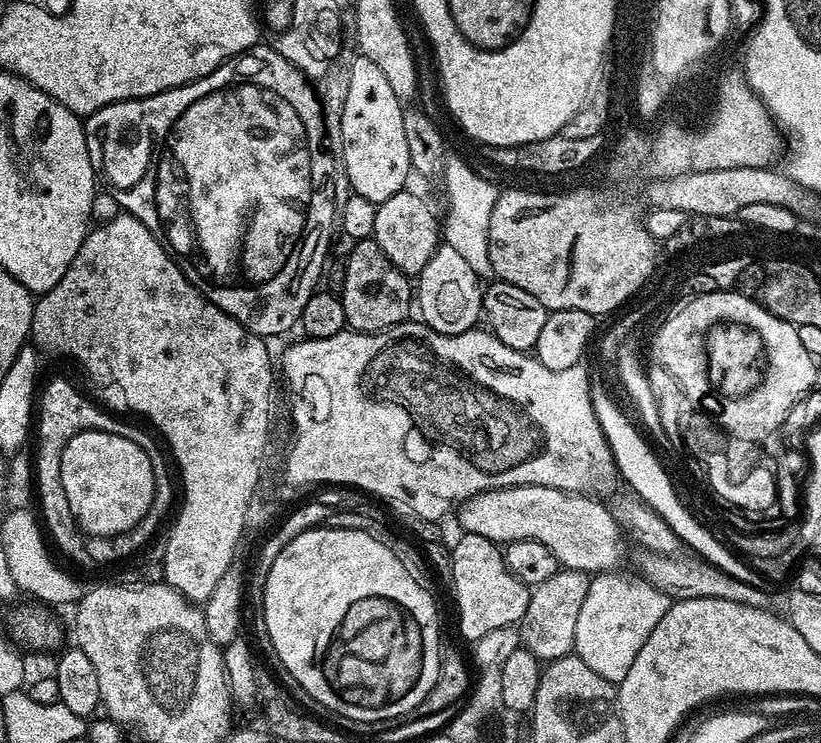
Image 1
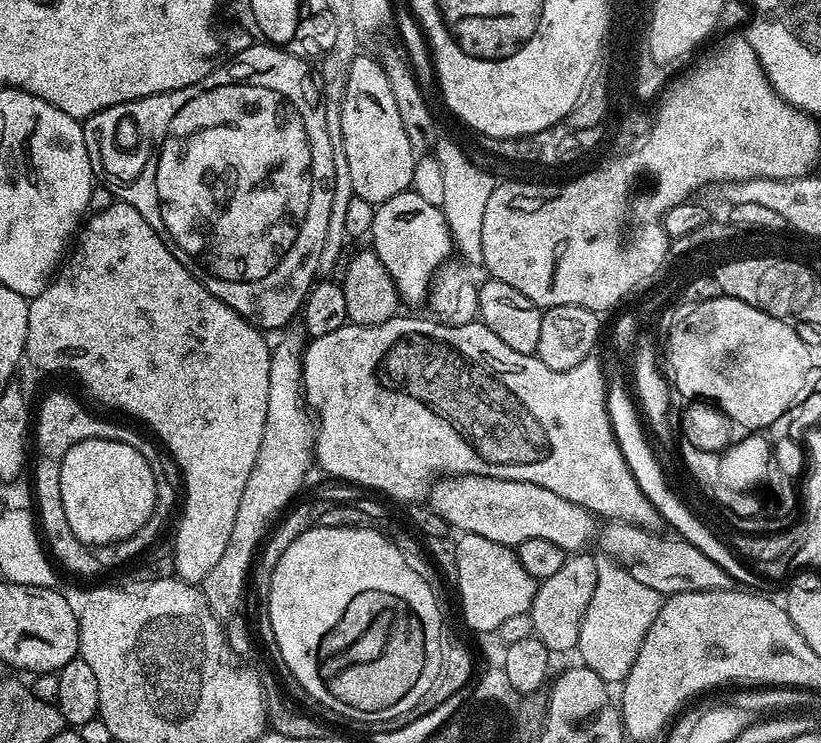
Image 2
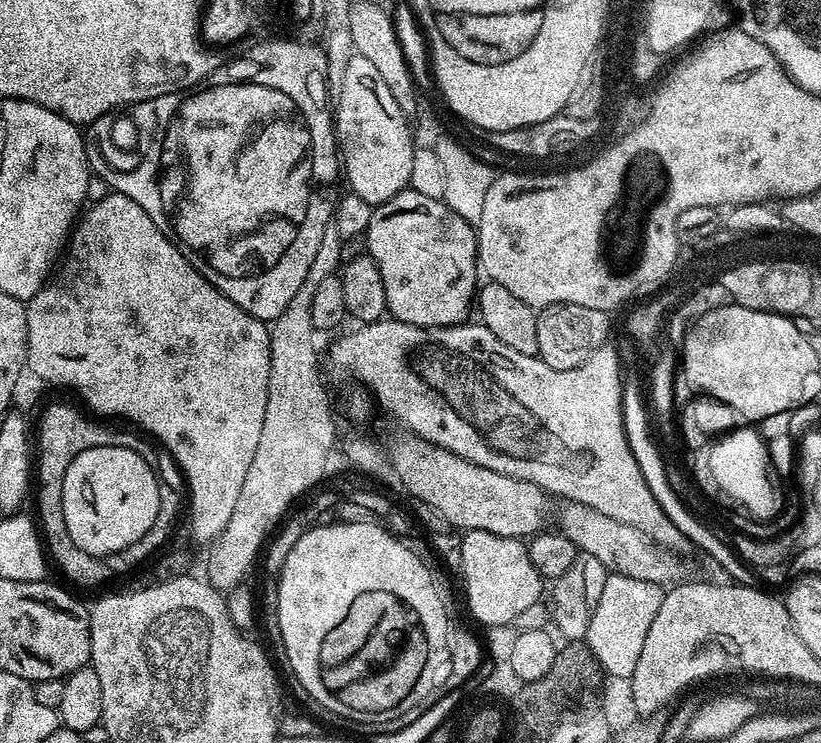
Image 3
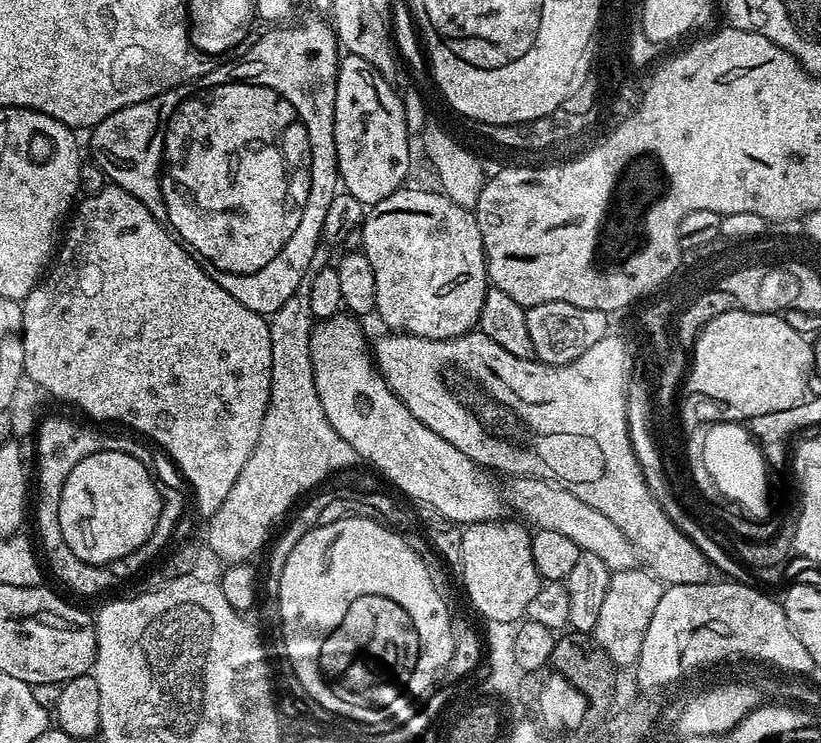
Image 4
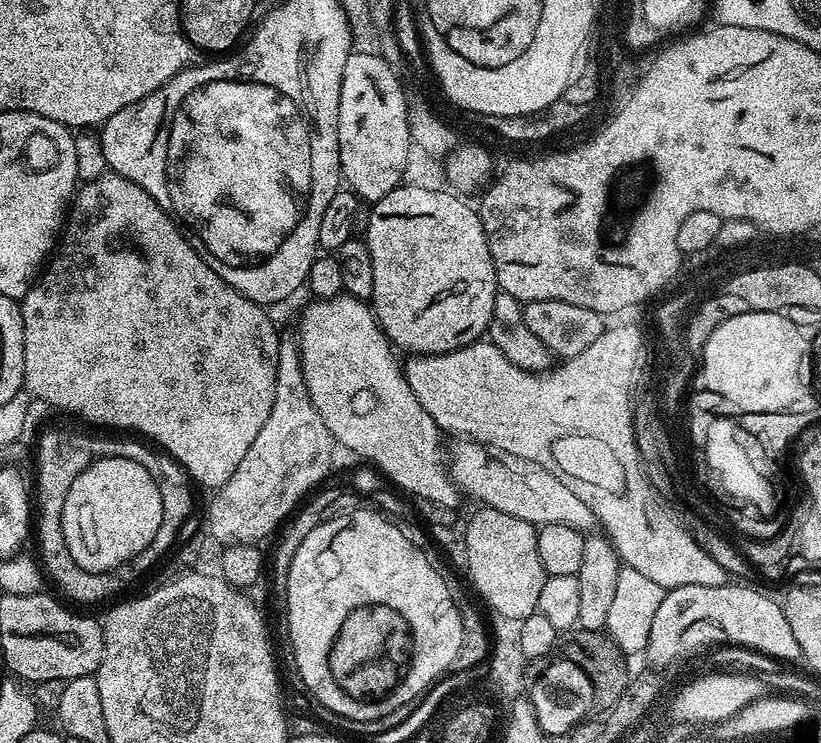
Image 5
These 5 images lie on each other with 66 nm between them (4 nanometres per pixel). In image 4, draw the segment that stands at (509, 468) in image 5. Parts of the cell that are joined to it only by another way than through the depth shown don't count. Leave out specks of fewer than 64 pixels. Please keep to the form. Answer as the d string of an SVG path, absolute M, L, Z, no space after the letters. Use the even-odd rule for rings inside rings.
M517 476L511 482L511 507L513 504L525 516L523 519L529 525L566 534L566 538L571 538L574 546L578 546L581 552L589 552L602 558L611 573L637 567L635 546L630 538L626 538L626 534L622 534L622 530L618 530L618 526L614 526L614 522L610 522L610 518L606 518L606 514L602 514L602 510L594 510L594 506L586 506L582 498L578 498L568 489L547 480L537 480L534 476Z

